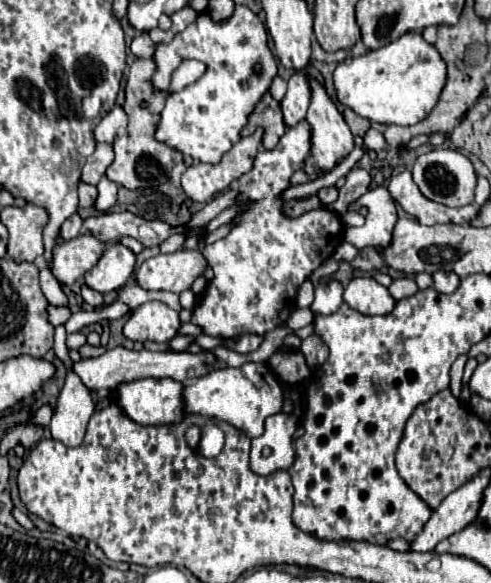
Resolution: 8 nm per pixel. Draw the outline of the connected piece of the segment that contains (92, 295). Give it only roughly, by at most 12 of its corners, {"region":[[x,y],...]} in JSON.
{"region":[[81,284],[81,296],[93,308],[103,302],[97,290]]}

